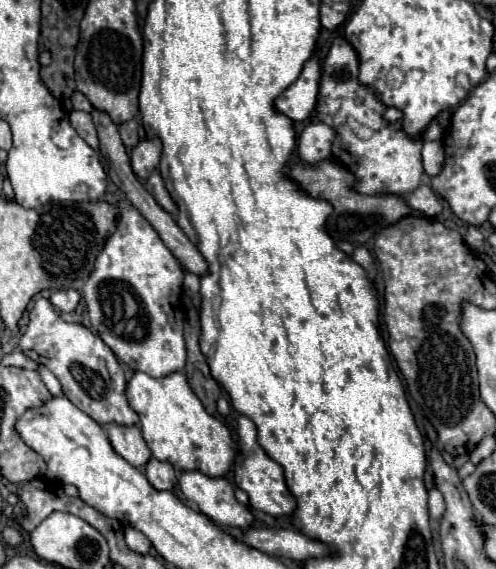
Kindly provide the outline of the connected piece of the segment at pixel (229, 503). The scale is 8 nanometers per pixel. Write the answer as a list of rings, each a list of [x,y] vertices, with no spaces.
[[[184,471],[178,479],[184,497],[198,505],[218,525],[230,525],[236,529],[248,529],[254,525],[250,507],[242,505],[234,497],[234,487],[224,477],[212,479],[200,471]]]

